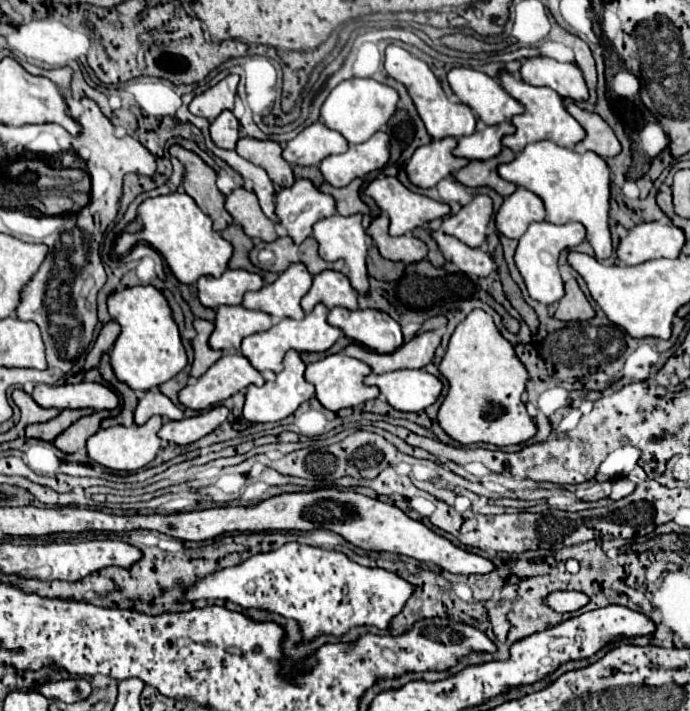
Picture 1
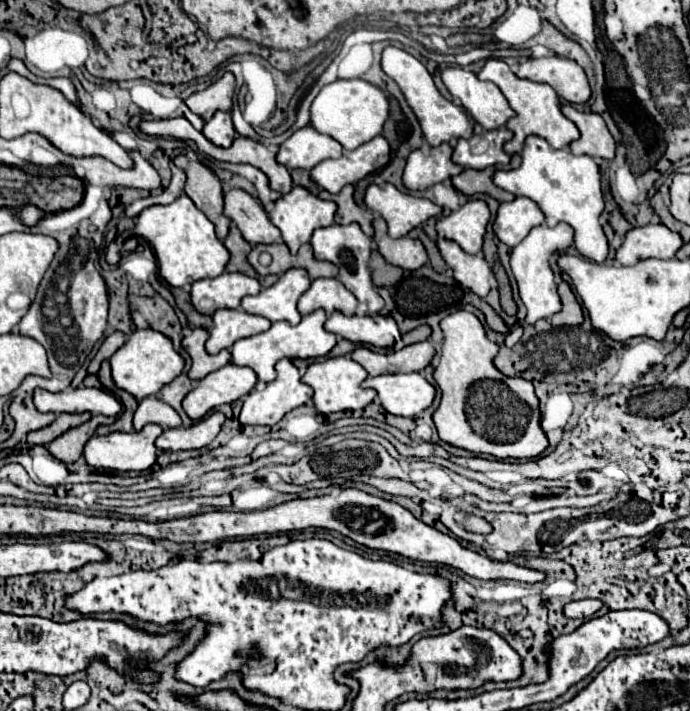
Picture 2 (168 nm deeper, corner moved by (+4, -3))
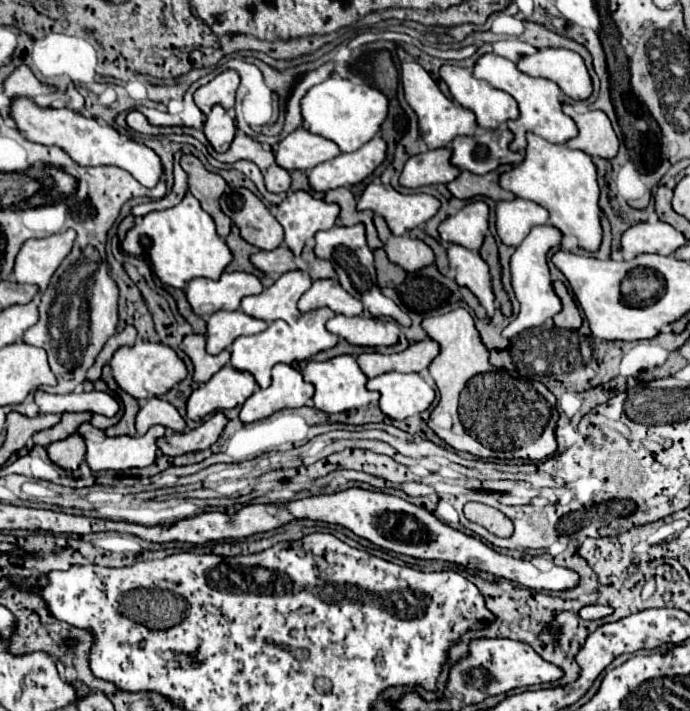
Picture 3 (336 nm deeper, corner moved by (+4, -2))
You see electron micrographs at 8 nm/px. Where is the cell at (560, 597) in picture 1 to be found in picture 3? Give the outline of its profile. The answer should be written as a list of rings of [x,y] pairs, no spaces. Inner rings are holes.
[[[586,605],[578,611],[578,615],[582,619],[600,619],[600,617],[606,617],[612,613],[612,607],[606,607],[606,605]]]

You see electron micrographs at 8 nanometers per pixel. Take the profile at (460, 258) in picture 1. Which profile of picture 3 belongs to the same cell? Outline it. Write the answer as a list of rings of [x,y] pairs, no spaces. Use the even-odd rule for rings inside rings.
[[[448,245],[448,261],[454,269],[456,283],[460,287],[470,289],[488,311],[488,317],[492,317],[496,305],[486,261],[476,251],[462,249],[460,245]]]

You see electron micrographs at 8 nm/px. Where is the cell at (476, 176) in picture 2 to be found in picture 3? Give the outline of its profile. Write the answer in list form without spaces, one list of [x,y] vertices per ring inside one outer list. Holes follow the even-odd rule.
[[[462,171],[454,181],[448,183],[448,189],[458,199],[472,199],[478,195],[492,197],[494,201],[510,201],[516,195],[510,191],[504,191],[498,185],[498,171],[490,171],[486,175],[474,175],[470,171]]]

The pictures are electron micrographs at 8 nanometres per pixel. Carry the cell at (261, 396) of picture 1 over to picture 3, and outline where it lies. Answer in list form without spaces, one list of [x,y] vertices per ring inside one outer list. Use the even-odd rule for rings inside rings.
[[[278,363],[272,369],[272,385],[260,389],[246,399],[240,409],[240,421],[252,423],[270,417],[286,407],[302,407],[312,399],[314,385],[302,379],[302,373],[286,363]]]

